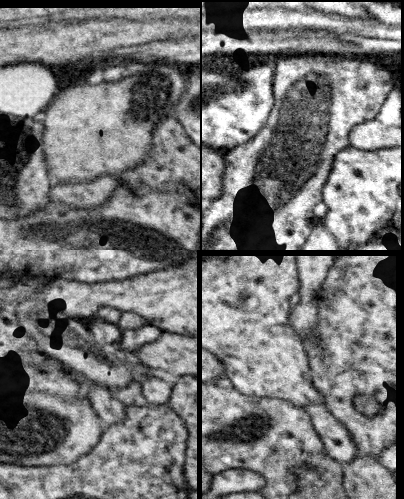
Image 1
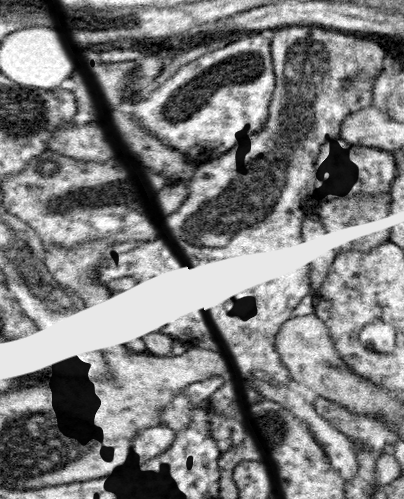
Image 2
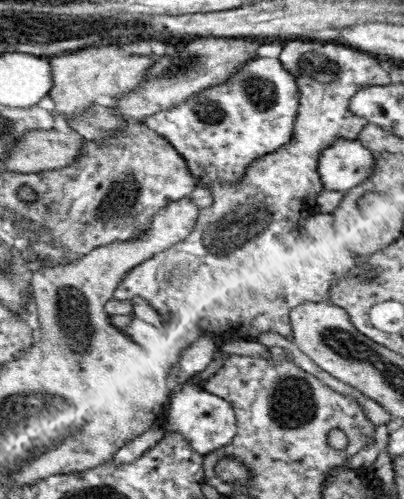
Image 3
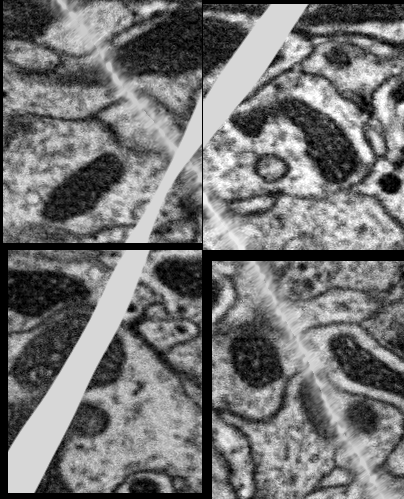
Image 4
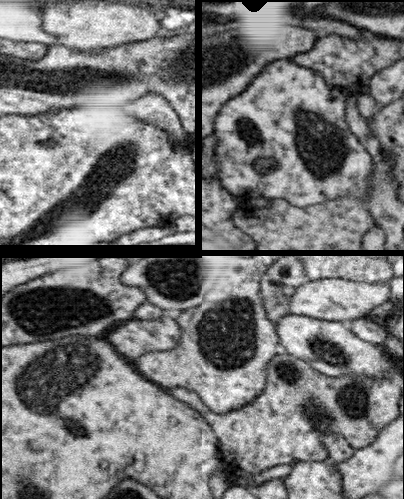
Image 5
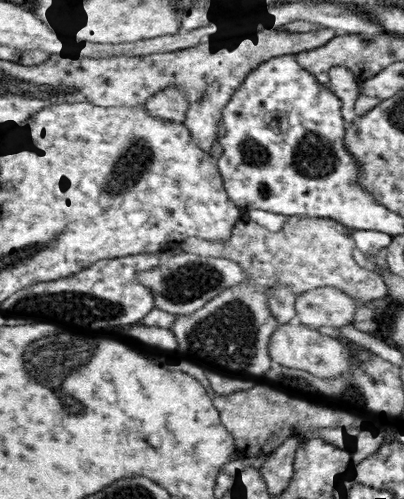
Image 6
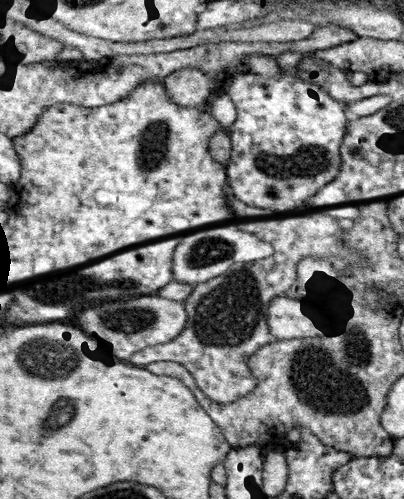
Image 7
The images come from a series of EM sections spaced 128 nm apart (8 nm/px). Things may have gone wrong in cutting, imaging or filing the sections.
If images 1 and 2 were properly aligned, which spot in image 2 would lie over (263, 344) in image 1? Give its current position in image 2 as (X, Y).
(260, 361)

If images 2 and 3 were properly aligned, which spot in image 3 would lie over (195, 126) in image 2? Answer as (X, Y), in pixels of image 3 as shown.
(207, 132)

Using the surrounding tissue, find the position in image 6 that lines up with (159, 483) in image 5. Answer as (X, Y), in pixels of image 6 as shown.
(160, 467)

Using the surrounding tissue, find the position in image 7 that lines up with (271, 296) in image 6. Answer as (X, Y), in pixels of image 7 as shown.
(272, 266)

